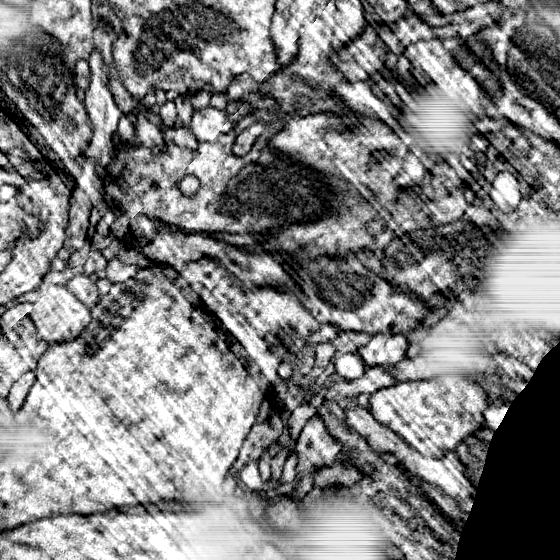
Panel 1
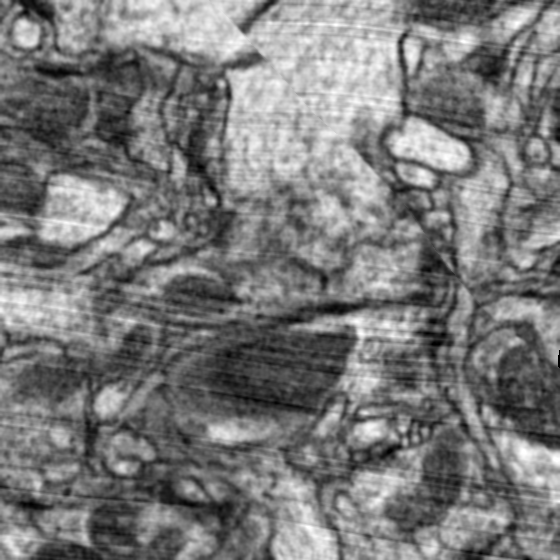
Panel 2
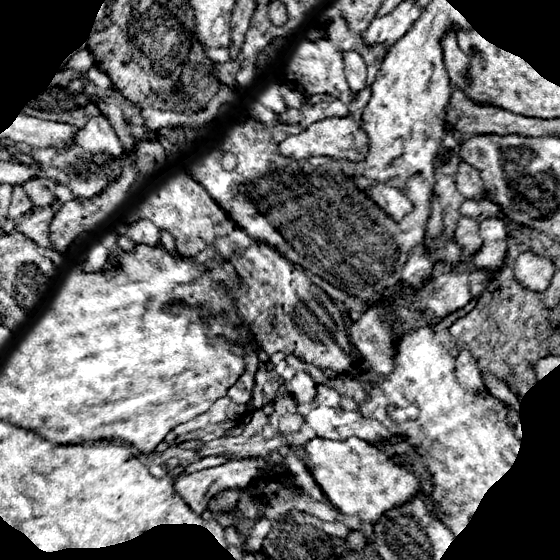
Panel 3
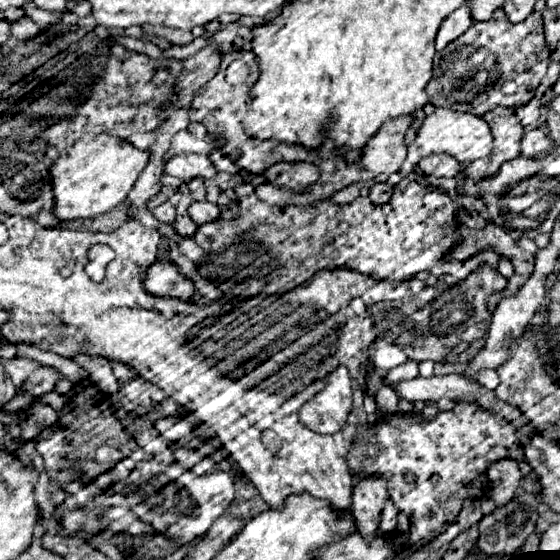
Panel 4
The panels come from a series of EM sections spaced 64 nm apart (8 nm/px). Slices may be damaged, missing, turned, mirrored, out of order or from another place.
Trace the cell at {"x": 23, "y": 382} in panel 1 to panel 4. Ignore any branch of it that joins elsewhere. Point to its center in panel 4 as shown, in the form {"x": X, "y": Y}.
{"x": 454, "y": 26}

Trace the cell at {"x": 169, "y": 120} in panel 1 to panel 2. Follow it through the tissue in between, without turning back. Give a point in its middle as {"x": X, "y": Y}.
{"x": 403, "y": 423}

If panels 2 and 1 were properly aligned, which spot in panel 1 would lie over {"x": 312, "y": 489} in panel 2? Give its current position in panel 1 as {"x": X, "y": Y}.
{"x": 296, "y": 67}

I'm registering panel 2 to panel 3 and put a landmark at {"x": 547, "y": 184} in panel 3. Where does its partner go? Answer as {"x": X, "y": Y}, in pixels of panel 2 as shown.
{"x": 120, "y": 538}

